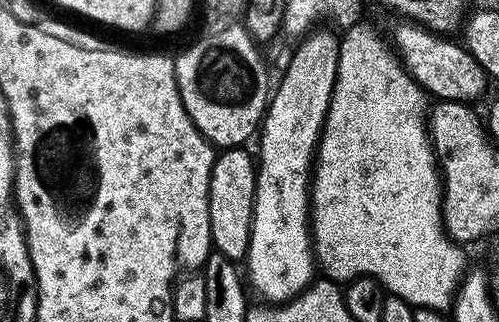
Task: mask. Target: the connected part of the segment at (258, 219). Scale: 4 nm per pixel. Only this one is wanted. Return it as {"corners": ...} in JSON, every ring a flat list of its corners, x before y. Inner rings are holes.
{"corners":[[333,30,310,31,297,45,282,80,277,80,260,128,262,144,256,150,258,184,254,190,254,223,250,226,250,248,244,260,248,272,248,283,259,295,259,300,270,305,289,303,302,294,316,279,314,244,310,233,310,188,312,168,318,150,318,140,322,137,322,127,326,124,326,114,332,101,334,82,338,80,339,36]]}

